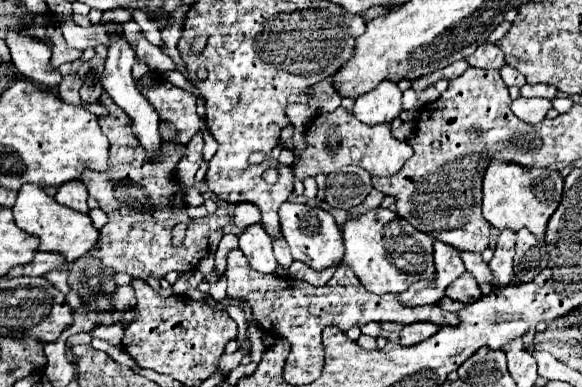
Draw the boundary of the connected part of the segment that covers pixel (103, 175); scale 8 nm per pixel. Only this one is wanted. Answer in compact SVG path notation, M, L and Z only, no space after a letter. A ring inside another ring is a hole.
M101 92L97 102L107 108L107 116L99 116L99 126L109 138L109 170L85 170L81 180L85 182L89 194L99 202L99 208L105 210L109 222L99 230L101 236L97 240L97 248L93 248L89 254L95 256L95 260L99 260L103 266L113 268L115 272L125 272L139 280L147 280L149 276L163 280L171 270L195 270L201 258L209 252L209 234L229 222L227 210L219 206L215 214L205 218L189 218L185 212L187 204L183 188L177 180L173 180L183 146L175 144L167 152L161 148L153 154L153 158L149 158L147 150L131 132L129 116L113 104L107 92ZM177 222L187 222L187 236L181 248L171 246L171 228Z

